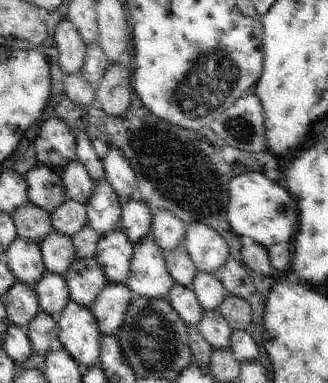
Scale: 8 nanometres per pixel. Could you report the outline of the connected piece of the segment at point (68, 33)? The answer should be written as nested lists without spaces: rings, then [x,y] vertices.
[[[67,16],[61,19],[53,39],[59,50],[59,64],[64,75],[67,77],[81,72],[87,47]]]

